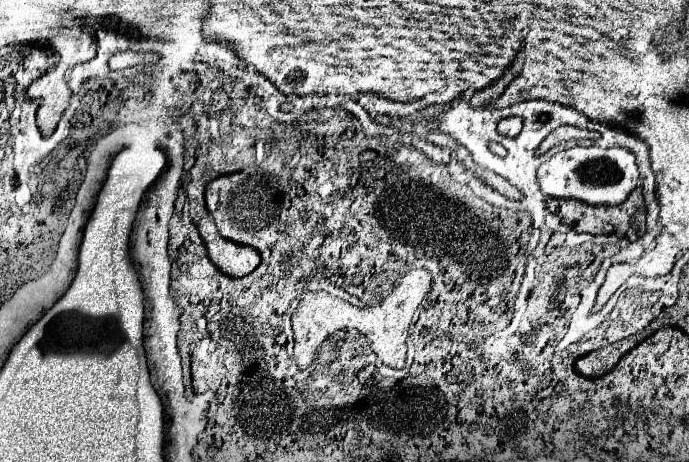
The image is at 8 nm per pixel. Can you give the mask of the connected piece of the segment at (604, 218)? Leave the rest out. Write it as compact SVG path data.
M635 189L627 201L623 205L617 205L617 207L591 207L587 203L581 203L581 201L575 201L575 199L549 199L547 201L547 209L553 211L565 225L573 227L575 231L579 233L593 233L593 235L599 235L599 233L617 233L617 229L623 227L623 233L619 233L621 237L627 235L627 231L631 233L633 239L641 237L645 233L645 203L643 203L643 193L641 189Z

